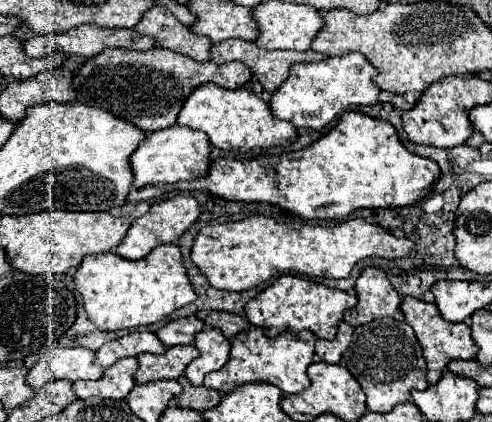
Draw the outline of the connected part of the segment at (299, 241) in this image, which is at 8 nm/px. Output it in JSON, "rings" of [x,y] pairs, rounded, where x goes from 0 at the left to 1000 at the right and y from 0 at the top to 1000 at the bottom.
{"rings":[[[524,507],[488,526],[411,540],[394,564],[386,611],[427,678],[492,692],[549,668],[569,649],[703,659],[728,616],[748,607],[813,611],[837,588],[837,569],[780,550],[768,531],[752,531],[740,517],[711,517],[679,536],[618,531],[614,540],[581,540],[557,517]]]}

